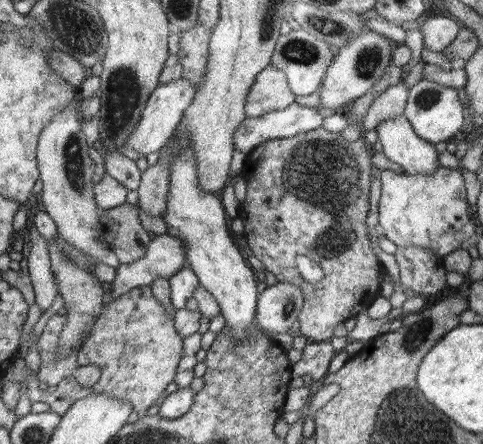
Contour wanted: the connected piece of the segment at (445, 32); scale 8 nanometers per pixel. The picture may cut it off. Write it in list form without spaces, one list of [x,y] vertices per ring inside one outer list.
[[[445,16],[429,18],[425,24],[421,24],[423,47],[435,54],[439,54],[447,46],[454,43],[460,30],[461,24],[454,22],[451,18],[445,18]]]

